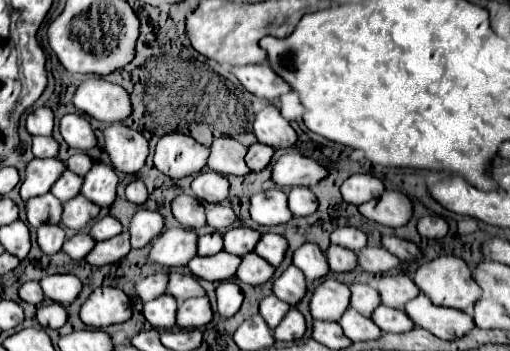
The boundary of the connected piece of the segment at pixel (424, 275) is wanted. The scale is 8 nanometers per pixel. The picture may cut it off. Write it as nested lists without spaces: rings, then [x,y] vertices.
[[[441,255],[441,257],[431,259],[429,263],[423,263],[415,271],[413,281],[435,305],[447,305],[447,307],[455,307],[455,309],[461,309],[467,313],[471,313],[471,307],[481,297],[479,285],[471,279],[471,269],[467,267],[467,263],[463,259],[453,257],[453,255]]]

